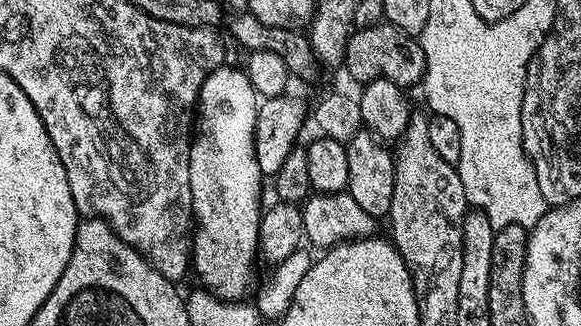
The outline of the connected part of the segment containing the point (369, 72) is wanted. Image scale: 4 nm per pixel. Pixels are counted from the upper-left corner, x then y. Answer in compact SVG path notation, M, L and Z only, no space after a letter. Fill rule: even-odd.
M375 24L369 28L356 28L348 44L344 47L344 59L342 68L345 68L354 79L357 85L369 84L371 80L389 80L398 87L408 90L411 84L419 85L424 79L424 51L419 39L414 36L407 36L402 30L398 30L393 24Z

